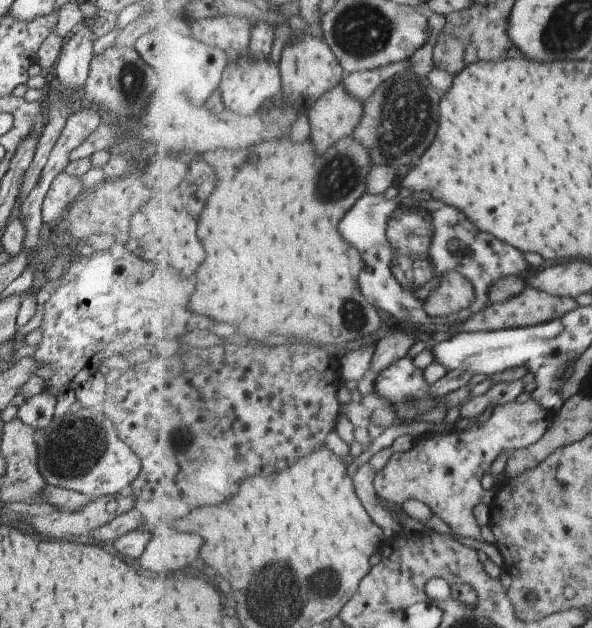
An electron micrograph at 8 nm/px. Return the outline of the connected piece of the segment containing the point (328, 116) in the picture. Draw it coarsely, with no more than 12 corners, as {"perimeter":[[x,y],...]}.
{"perimeter":[[341,83],[309,109],[320,154],[361,125],[364,103]]}

